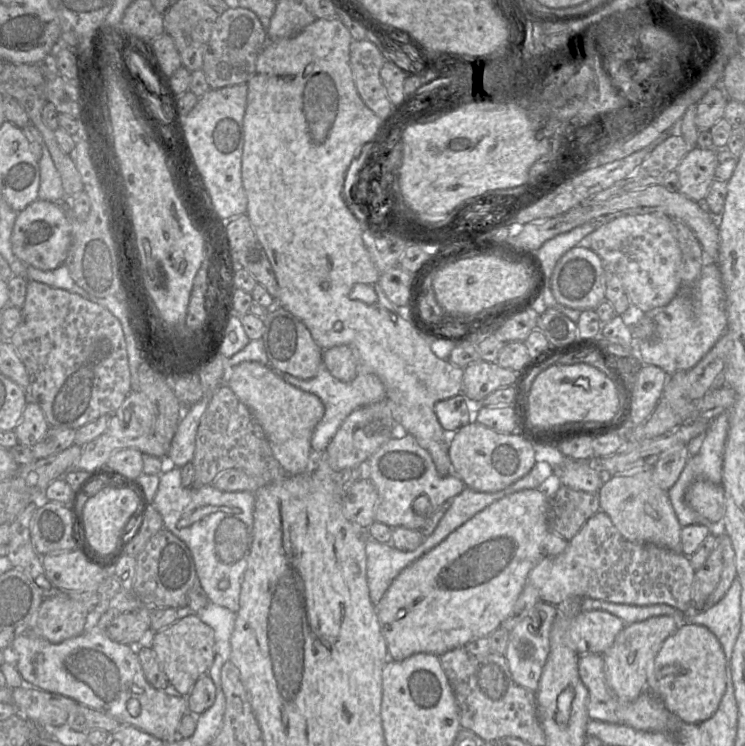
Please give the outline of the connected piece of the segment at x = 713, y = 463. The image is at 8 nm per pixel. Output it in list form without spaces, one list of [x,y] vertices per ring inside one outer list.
[[[727,413],[720,414],[709,423],[709,427],[705,433],[693,438],[686,445],[690,457],[676,483],[667,491],[681,527],[695,524],[720,528],[720,525],[712,525],[707,519],[703,518],[689,507],[685,501],[685,493],[689,486],[697,480],[707,480],[715,484],[721,484],[723,456],[727,441],[728,428],[729,421]]]

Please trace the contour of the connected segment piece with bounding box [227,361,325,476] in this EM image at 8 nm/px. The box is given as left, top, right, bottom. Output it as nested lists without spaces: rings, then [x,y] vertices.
[[[244,361],[235,366],[227,385],[260,424],[274,457],[288,475],[308,472],[311,466],[311,437],[325,413],[321,399],[287,383],[271,368],[256,361]]]

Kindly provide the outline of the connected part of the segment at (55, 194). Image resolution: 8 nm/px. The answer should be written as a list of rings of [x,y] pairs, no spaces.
[[[39,143],[42,147],[42,157],[39,160],[40,187],[38,199],[66,203],[62,179],[57,171],[51,154],[45,143]]]

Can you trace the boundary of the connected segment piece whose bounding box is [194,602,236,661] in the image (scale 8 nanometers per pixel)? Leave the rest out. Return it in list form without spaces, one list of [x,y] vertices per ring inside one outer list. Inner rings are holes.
[[[209,602],[205,607],[194,611],[195,615],[214,630],[214,651],[225,661],[231,653],[230,638],[234,630],[236,614],[226,607]]]

